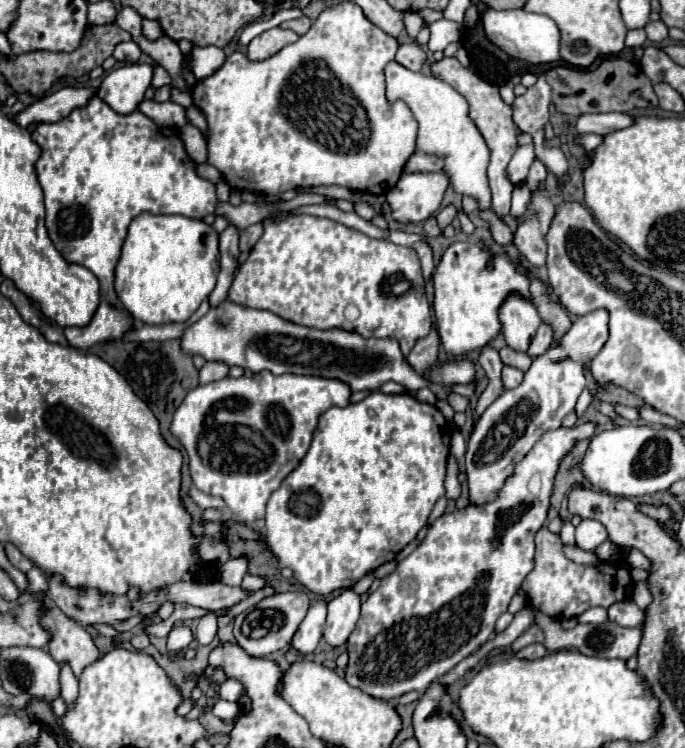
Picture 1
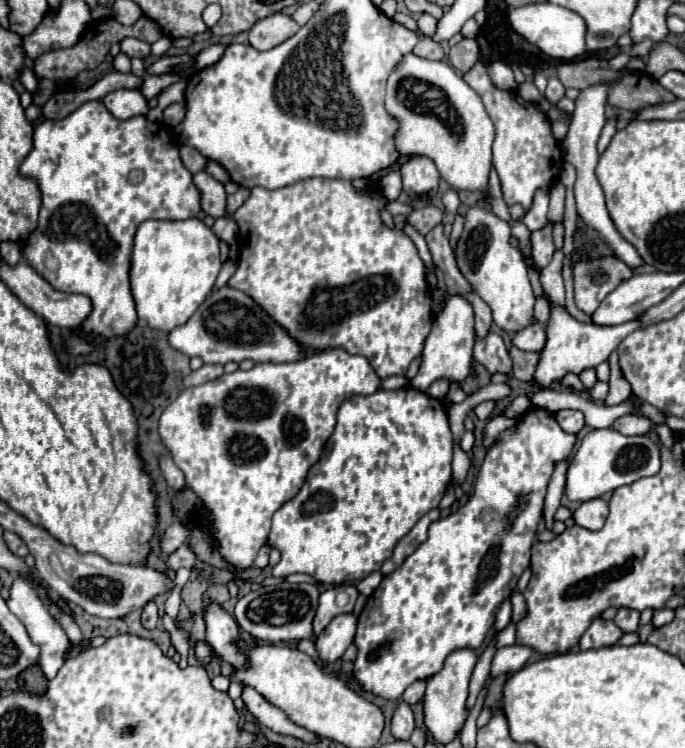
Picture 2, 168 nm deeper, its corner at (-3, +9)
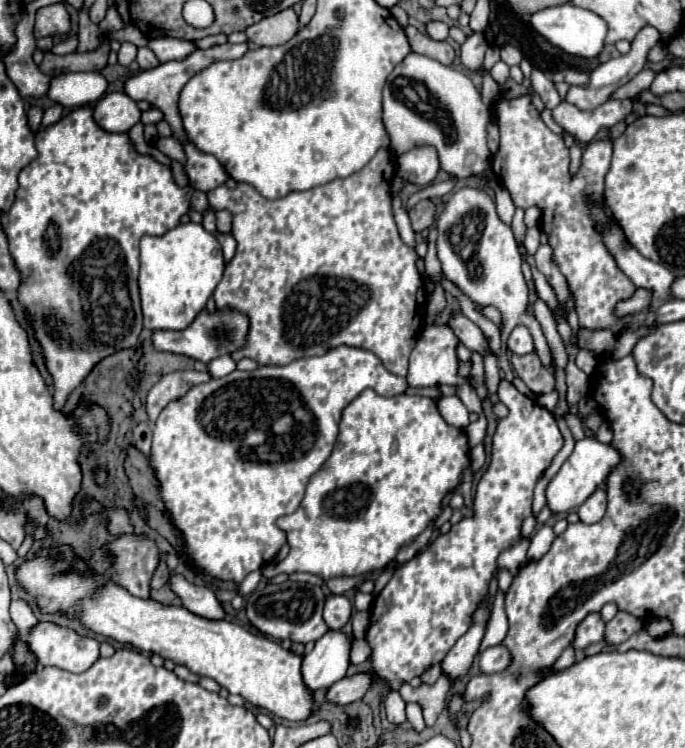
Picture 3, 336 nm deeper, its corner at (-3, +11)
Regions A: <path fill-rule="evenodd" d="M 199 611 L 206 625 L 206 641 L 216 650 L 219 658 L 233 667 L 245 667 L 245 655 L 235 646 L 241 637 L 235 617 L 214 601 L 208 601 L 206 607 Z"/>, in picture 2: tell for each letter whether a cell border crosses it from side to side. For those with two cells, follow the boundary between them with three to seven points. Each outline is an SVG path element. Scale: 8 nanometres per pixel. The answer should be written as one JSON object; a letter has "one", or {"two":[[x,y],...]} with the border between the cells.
{"A":"one"}

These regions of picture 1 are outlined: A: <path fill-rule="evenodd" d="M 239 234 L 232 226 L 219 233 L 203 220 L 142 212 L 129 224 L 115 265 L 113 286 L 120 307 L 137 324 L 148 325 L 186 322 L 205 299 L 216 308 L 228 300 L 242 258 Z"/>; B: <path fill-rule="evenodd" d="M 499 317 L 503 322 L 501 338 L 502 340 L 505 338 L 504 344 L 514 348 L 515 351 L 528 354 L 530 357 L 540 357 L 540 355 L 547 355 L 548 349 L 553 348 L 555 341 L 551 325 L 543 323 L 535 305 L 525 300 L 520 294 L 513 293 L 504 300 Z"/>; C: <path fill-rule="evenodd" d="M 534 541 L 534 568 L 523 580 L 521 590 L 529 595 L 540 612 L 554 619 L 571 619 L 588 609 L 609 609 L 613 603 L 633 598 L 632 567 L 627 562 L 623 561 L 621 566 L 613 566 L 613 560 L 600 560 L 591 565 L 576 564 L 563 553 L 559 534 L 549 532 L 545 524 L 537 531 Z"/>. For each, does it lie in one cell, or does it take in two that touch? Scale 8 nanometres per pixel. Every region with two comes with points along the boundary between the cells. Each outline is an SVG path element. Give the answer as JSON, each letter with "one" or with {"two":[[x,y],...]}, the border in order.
{"A":{"two":[[220,233],[218,238],[219,270],[216,275],[215,285],[208,294],[208,298]]},"B":{"two":[[542,322],[531,338],[527,349],[528,353]]},"C":"one"}

